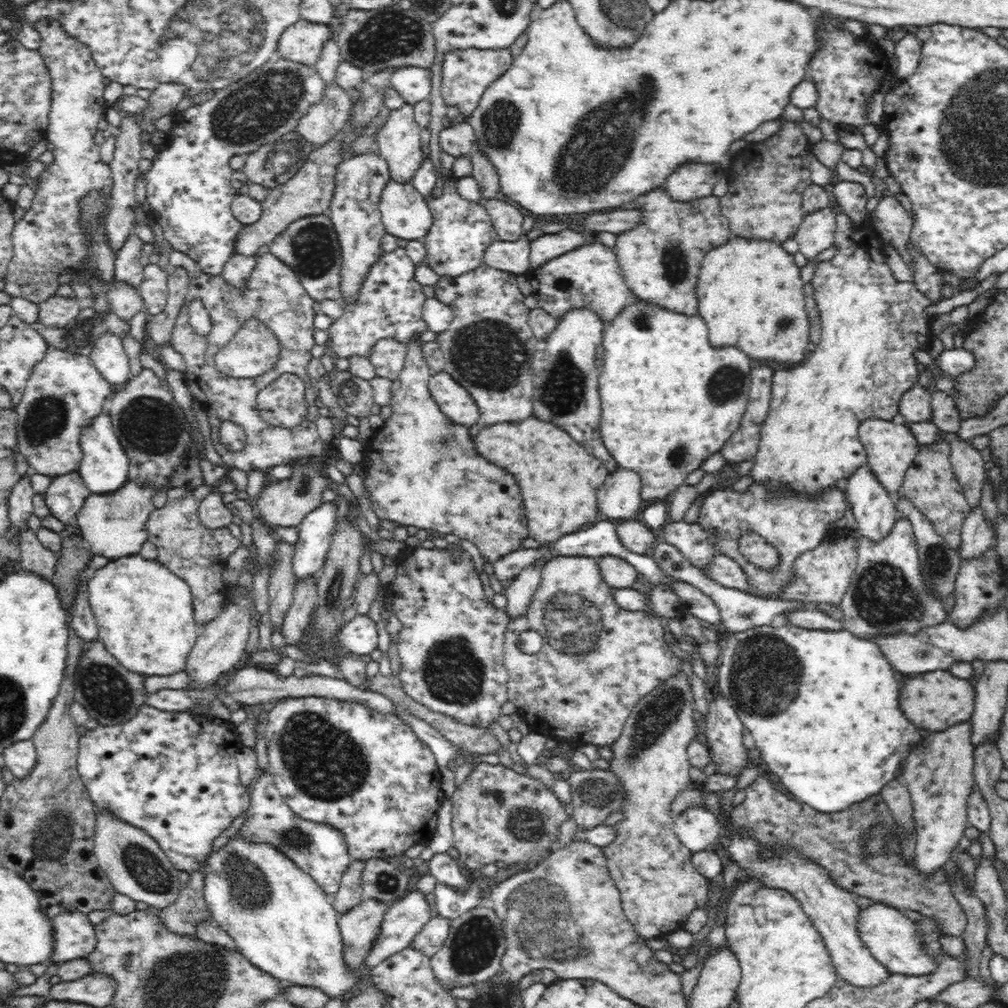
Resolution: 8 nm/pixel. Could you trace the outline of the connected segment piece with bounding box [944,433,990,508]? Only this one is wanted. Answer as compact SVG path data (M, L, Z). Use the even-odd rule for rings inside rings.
M950 433L944 438L951 448L950 462L954 476L962 485L966 501L970 508L979 504L985 472L990 464L986 453L974 448L969 440L965 440L957 433Z

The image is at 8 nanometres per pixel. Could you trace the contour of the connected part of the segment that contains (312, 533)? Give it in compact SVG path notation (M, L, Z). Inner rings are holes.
M323 502L299 524L293 556L293 573L297 580L321 572L338 520L338 505Z

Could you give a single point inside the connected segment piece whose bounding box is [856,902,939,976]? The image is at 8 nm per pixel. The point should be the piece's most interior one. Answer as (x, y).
(889, 935)

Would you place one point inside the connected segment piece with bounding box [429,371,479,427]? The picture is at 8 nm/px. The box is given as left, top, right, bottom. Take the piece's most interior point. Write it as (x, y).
(454, 399)

